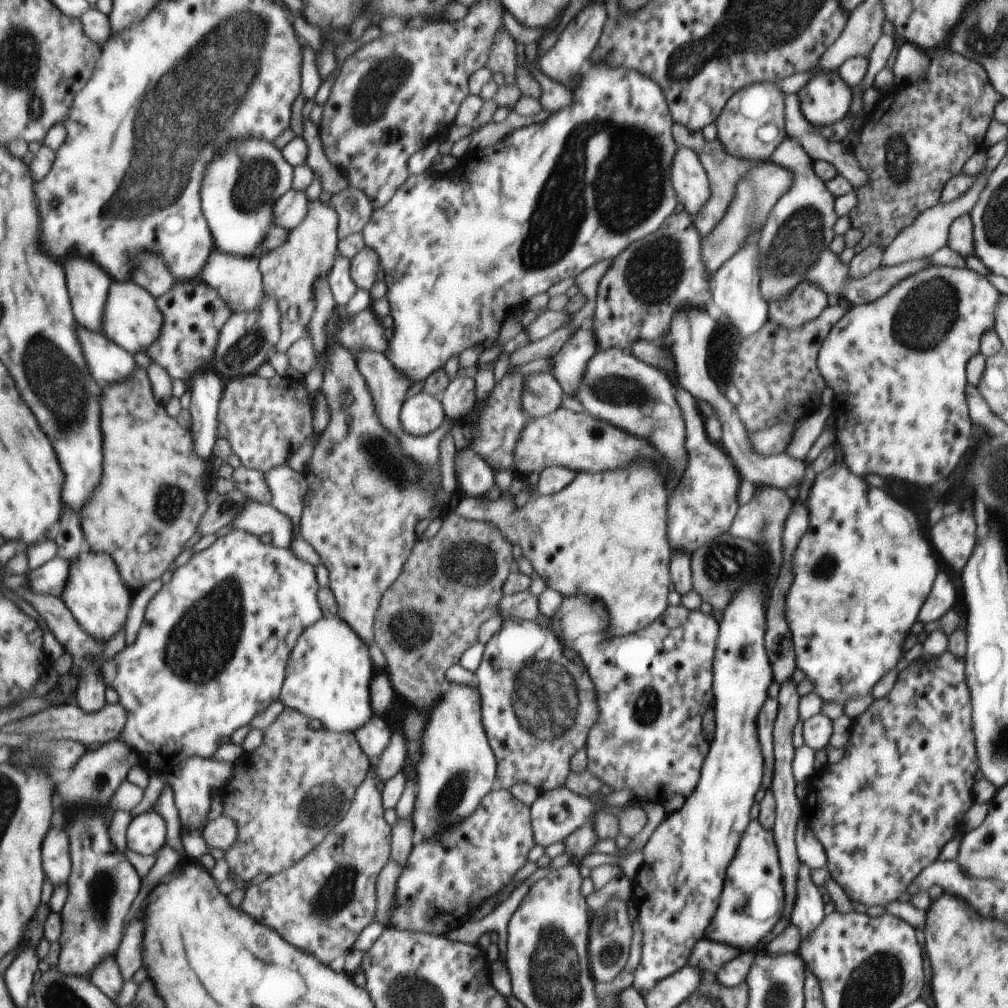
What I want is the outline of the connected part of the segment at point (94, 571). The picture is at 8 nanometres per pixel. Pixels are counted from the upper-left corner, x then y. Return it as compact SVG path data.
M90 550L89 555L69 562L69 581L61 598L79 622L81 629L105 645L121 630L125 630L135 592L120 574L119 564L108 555L95 555Z

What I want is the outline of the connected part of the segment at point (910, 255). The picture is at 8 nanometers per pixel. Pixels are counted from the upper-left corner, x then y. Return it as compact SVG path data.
M988 175L978 177L978 180L968 189L968 192L959 196L956 200L948 204L937 204L930 210L925 210L921 215L918 215L909 226L895 236L895 239L882 252L881 266L891 267L909 261L910 259L931 257L938 249L945 247L951 222L960 215L968 214L973 209L975 205L974 201L977 199L978 193L984 188L987 177Z

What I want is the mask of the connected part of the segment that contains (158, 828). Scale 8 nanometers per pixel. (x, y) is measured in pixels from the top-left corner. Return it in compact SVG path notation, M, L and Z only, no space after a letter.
M151 808L132 819L126 837L129 851L149 856L166 845L167 824L156 808Z

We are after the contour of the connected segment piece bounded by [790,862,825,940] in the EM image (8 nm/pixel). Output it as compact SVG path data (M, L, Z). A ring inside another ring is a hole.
M800 862L797 874L796 902L790 916L790 924L797 928L801 940L807 939L825 920L824 904L817 886L812 882L810 870Z

